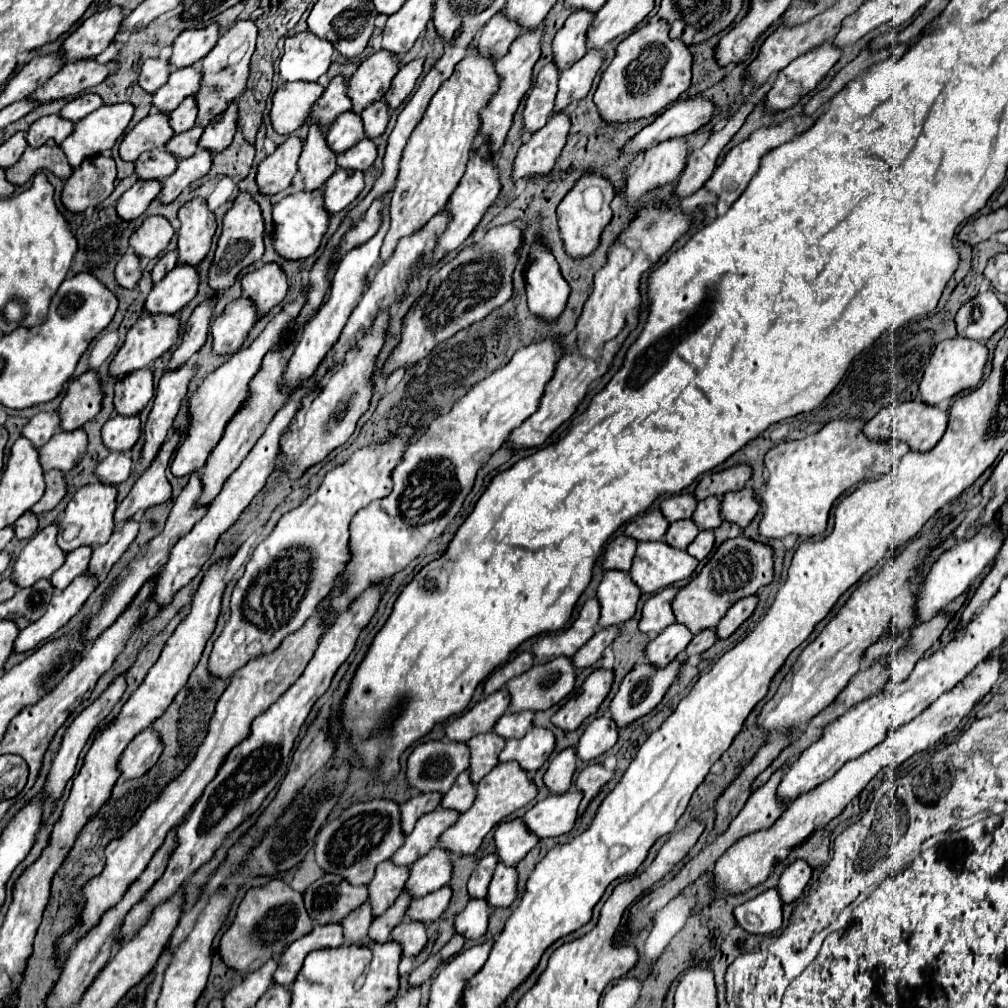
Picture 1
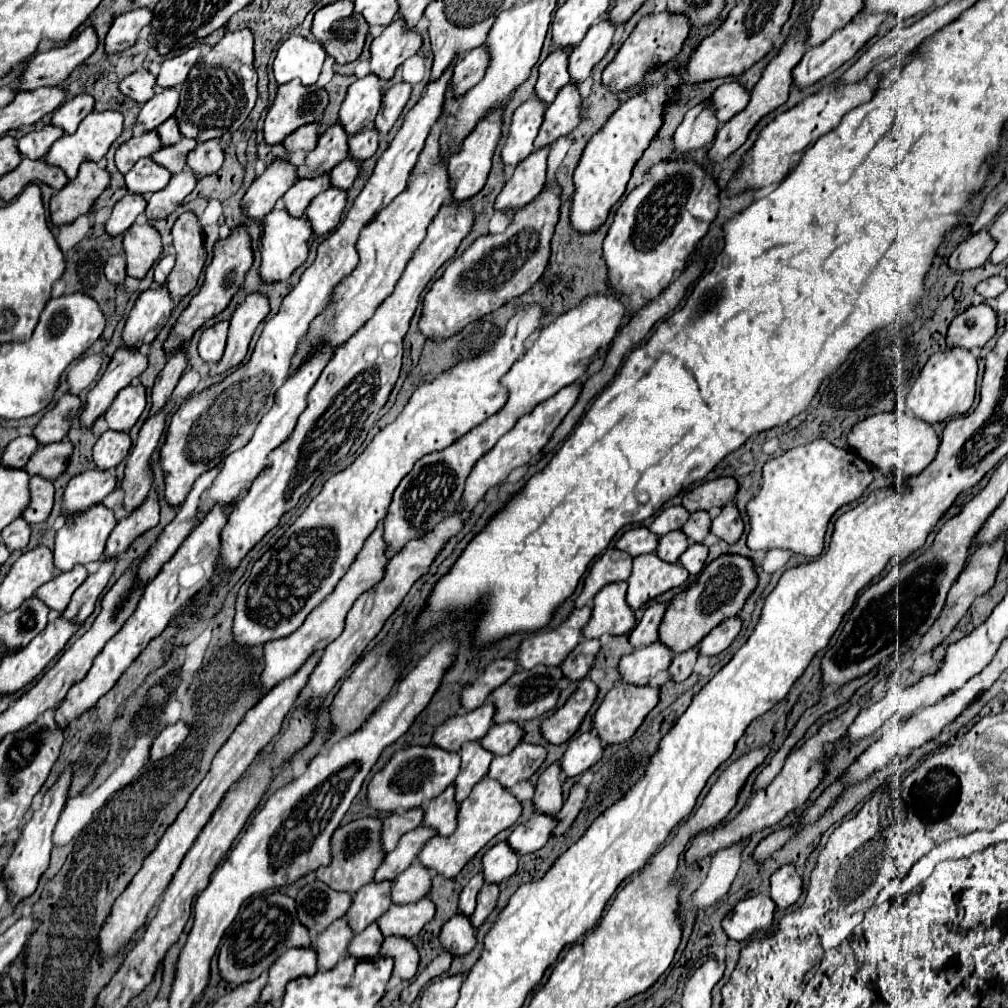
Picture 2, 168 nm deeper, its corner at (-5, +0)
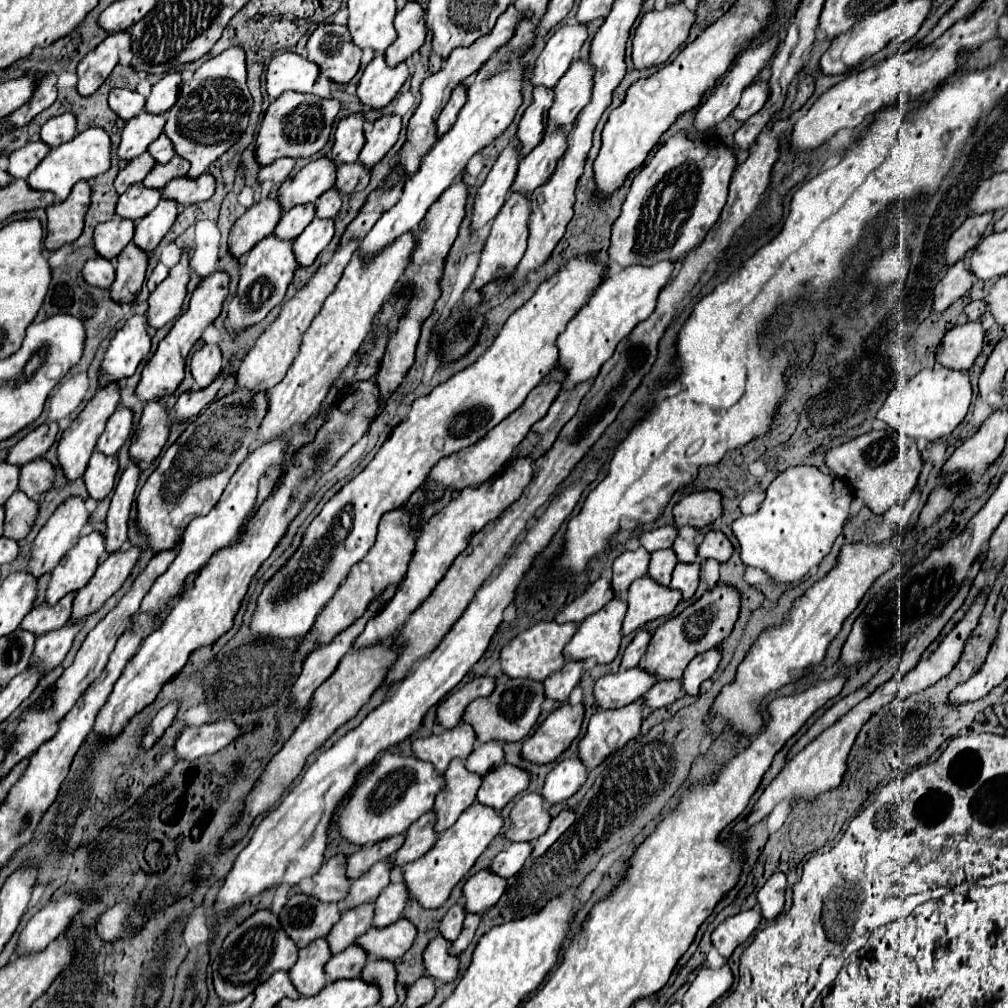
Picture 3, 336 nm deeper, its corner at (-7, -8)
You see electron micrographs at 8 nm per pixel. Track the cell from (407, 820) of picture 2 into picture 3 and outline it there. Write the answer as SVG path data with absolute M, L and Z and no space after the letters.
M391 836L391 840L383 840L379 844L373 844L369 848L361 848L357 850L353 856L347 858L347 872L345 876L349 880L359 878L367 868L371 868L375 862L389 858L391 854L395 854L395 848L399 848L399 844L403 844L403 836Z

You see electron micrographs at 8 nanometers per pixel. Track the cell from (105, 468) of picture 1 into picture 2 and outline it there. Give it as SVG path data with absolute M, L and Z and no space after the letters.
M87 470L71 478L63 496L63 514L83 512L85 508L103 502L117 486L117 478L111 470Z

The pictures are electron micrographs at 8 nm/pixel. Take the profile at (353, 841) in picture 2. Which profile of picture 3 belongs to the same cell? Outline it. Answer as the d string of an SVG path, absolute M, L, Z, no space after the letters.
M335 854L331 856L321 870L313 876L315 888L311 892L313 898L321 900L321 902L339 902L343 900L343 896L347 896L347 888L349 888L349 880L347 876L343 876L345 870L345 856Z

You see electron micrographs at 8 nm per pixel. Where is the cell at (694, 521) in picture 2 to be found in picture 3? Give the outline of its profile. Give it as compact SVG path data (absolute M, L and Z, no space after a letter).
M691 526L679 528L679 534L677 534L675 542L673 542L673 552L675 552L675 556L677 556L677 562L685 562L685 564L697 562L697 558L695 558L697 546L695 546L695 542L693 542L695 534L697 534L697 530L691 528Z

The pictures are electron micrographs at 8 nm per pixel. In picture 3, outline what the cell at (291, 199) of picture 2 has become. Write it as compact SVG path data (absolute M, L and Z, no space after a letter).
M299 206L299 208L293 208L291 212L285 212L279 220L279 224L275 226L275 236L279 240L295 240L305 228L307 224L313 220L315 212L313 212L313 206Z

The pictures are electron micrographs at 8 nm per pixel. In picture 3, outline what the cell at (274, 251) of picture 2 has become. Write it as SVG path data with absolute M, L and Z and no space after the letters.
M273 234L267 236L265 240L259 242L259 246L255 246L241 262L241 270L239 270L239 286L237 286L237 294L235 298L229 302L227 306L227 318L223 322L225 330L229 332L231 338L235 338L239 332L247 330L249 326L261 322L271 308L275 308L277 304L283 302L285 290L293 278L293 272L297 268L295 256L291 252L291 244L293 242L285 242L275 238Z

